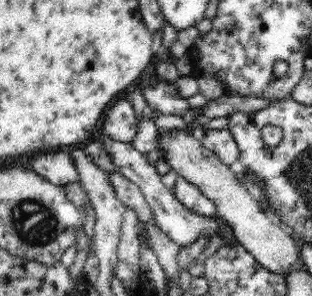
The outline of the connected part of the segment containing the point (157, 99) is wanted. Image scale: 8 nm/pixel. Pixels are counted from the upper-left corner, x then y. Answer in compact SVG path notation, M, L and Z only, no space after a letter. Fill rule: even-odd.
M157 83L144 90L147 105L156 110L158 114L166 116L180 116L185 118L191 110L186 98L183 98L176 90L174 84Z

